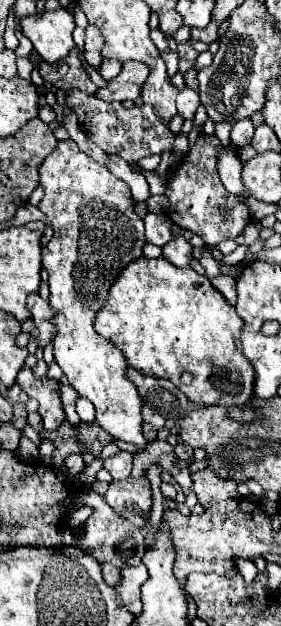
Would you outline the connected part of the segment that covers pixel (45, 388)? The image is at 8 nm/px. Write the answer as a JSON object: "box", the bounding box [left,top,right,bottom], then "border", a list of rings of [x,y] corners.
{"box":[16,367,64,431],"border":[[[24,367],[18,373],[16,379],[18,385],[22,385],[22,389],[40,403],[38,413],[42,417],[42,425],[46,431],[54,431],[62,419],[64,419],[64,409],[62,409],[62,401],[60,401],[60,393],[58,393],[58,383],[50,381],[50,379],[36,379],[30,367]]]}

